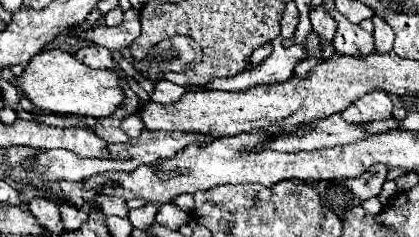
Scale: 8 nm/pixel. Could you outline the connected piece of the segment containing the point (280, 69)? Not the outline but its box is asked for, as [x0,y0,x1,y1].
[204,33,322,91]

